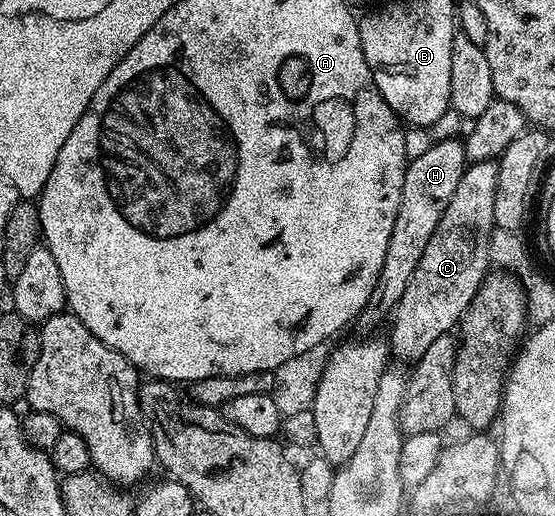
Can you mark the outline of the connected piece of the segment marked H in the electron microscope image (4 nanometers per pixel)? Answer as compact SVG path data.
M460 139L433 140L428 151L418 159L409 160L402 183L402 203L398 203L398 219L394 219L390 247L386 247L386 259L382 259L380 281L359 315L359 324L372 329L384 316L387 318L395 310L396 304L402 299L402 291L406 291L406 283L410 283L410 275L414 275L414 267L418 267L418 259L422 259L422 251L426 251L426 243L430 243L430 235L434 235L434 227L438 227L450 198L458 188L458 179L462 179L465 168L464 143Z

